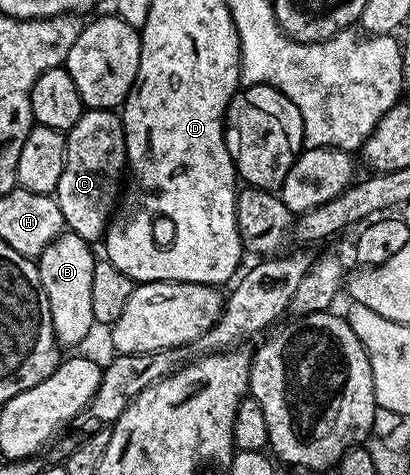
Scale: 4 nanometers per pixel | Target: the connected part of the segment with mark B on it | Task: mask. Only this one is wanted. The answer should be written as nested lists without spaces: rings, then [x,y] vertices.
[[[65,230],[38,256],[38,266],[42,277],[42,289],[46,289],[46,319],[50,324],[50,331],[54,334],[55,342],[61,348],[76,347],[88,334],[96,323],[94,304],[90,302],[90,288],[94,282],[94,265],[97,256],[92,255],[93,244],[73,231]]]

